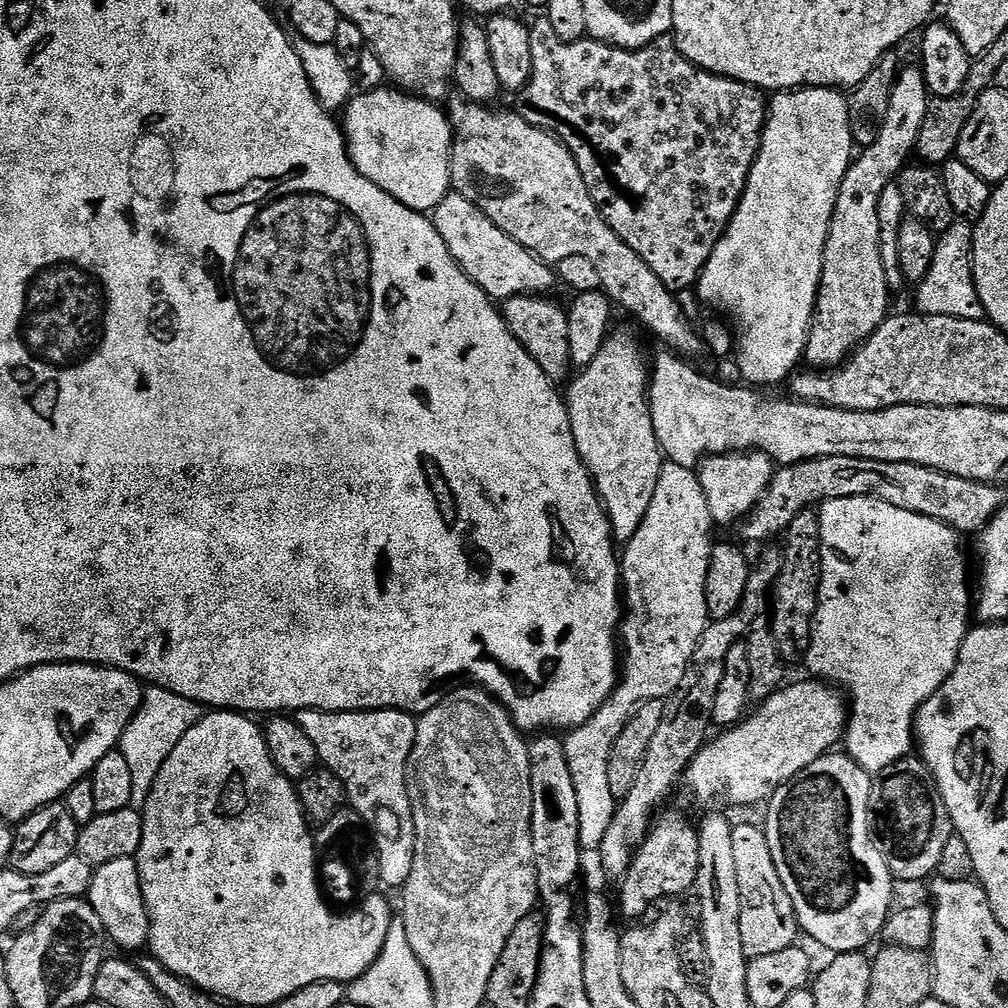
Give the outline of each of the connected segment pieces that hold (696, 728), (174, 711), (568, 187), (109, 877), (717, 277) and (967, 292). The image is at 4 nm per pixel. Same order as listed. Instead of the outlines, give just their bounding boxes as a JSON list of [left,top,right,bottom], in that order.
[[598,547,782,878],[118,686,201,809],[446,98,705,358],[87,857,149,950],[698,88,854,386],[916,219,985,320]]

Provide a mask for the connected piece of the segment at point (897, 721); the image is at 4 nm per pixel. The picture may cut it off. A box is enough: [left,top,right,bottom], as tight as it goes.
[806,496,970,774]

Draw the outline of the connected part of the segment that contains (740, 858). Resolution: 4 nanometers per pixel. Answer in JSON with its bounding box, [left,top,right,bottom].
[733,823,801,960]

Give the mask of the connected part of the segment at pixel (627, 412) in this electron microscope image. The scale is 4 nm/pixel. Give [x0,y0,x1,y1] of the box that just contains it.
[566,331,666,542]

